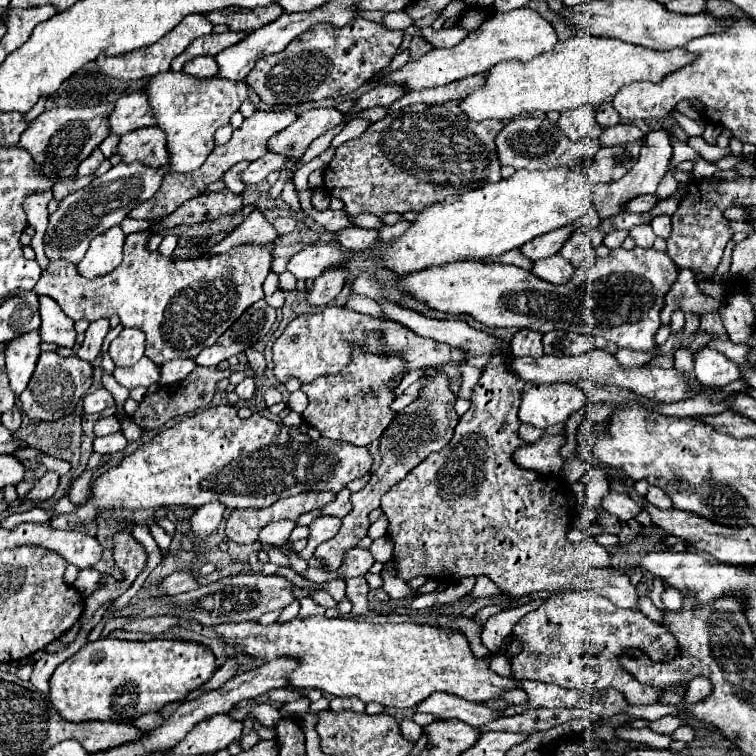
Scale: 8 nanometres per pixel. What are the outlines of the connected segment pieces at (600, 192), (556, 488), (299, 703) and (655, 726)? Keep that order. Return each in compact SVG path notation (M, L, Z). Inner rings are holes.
M668 129L650 131L646 135L646 139L644 139L642 149L640 149L638 163L632 167L632 171L626 177L622 177L616 183L610 183L610 185L606 185L606 183L596 183L594 185L594 189L592 189L594 205L596 205L596 209L598 209L602 219L620 213L624 201L628 201L632 197L638 197L638 195L644 195L644 193L652 193L654 195L654 191L656 191L658 183L662 181L662 177L672 169L672 163L670 163L672 161L672 145L670 145L670 137L668 135L670 135Z
M492 355L490 361L486 363L474 391L472 391L472 407L468 409L468 413L464 413L460 417L460 423L456 425L454 429L454 437L452 441L440 451L440 453L430 453L418 467L414 467L408 477L404 481L400 481L400 485L394 485L390 491L381 499L381 509L386 513L390 525L388 525L388 535L390 539L394 541L394 563L398 567L398 575L408 581L412 577L418 577L418 575L426 575L430 579L440 579L440 581L452 581L452 579L462 579L462 577L470 577L470 575L486 575L490 577L506 595L530 595L530 593L538 593L538 591L558 591L558 589L590 589L590 591L596 591L600 595L604 595L606 599L610 599L616 607L622 607L622 609L638 609L638 591L636 587L630 583L628 575L616 571L616 569L608 569L608 567L590 567L590 563L586 561L584 557L584 547L586 545L574 545L568 541L566 533L570 529L570 522L572 516L575 516L574 507L568 503L569 489L565 481L558 476L545 476L536 473L536 471L530 471L530 469L524 469L524 467L518 467L514 463L514 451L522 445L526 445L520 437L518 437L518 427L520 427L520 419L518 419L518 407L520 407L520 395L530 387L530 383L522 381L520 377L516 377L510 369L508 369L508 361L506 357L502 355Z
M305 697L300 700L289 702L280 709L281 717L299 718L308 712L310 700Z
M668 715L668 717L662 717L662 719L656 719L650 723L650 729L654 733L666 733L666 735L672 735L678 727L682 725L682 719L674 717L674 715Z

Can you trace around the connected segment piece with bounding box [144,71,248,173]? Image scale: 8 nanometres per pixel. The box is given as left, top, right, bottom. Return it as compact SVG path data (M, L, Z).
M166 71L148 81L144 87L150 105L156 113L158 127L164 129L168 137L168 153L172 157L172 171L194 171L198 169L210 151L214 149L214 131L226 125L232 113L238 111L240 103L248 99L248 87L244 81L220 81L186 77L184 73Z

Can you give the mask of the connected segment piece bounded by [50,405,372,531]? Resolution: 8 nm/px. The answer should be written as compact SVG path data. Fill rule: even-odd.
M220 405L210 407L194 417L188 417L176 423L170 429L160 431L152 443L142 445L134 455L126 457L118 467L112 467L100 479L92 483L92 497L86 505L78 507L76 513L58 515L50 523L56 529L70 531L76 523L90 523L106 509L150 509L150 507L170 507L170 505L188 505L200 507L206 501L220 501L230 509L238 507L270 507L272 503L304 493L304 491L332 491L338 493L352 479L364 477L372 467L372 455L366 447L356 447L350 443L328 441L320 437L318 441L310 439L306 433L300 433L298 427L276 425L274 421L252 415L250 419L240 419L236 407Z

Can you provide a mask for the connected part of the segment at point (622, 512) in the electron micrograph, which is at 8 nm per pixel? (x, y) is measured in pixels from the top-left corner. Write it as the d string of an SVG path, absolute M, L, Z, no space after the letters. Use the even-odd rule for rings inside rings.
M610 491L602 499L602 509L616 515L620 521L630 521L640 513L640 505L634 499L630 499L626 493L616 493L616 491Z

